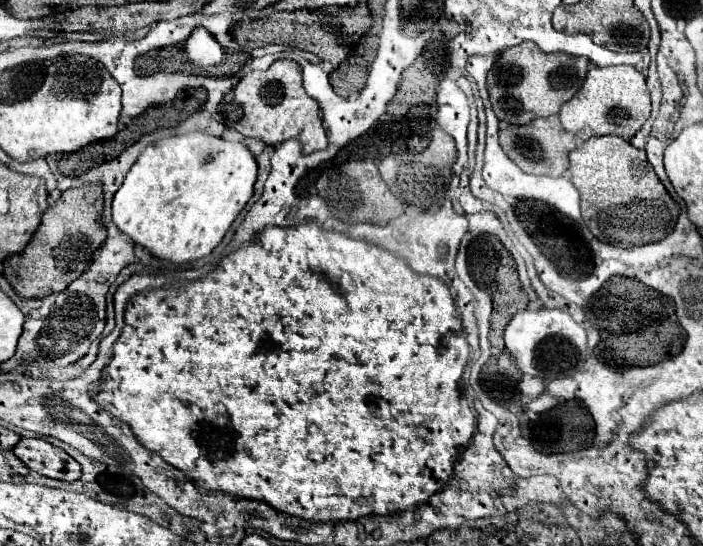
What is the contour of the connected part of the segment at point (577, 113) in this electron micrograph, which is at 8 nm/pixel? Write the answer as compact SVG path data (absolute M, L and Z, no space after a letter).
M591 65L583 87L575 93L573 99L569 99L561 107L559 119L565 131L573 133L581 141L593 135L619 135L629 141L649 119L649 113L651 113L651 101L649 101L645 77L635 67L631 65L619 65L619 67Z

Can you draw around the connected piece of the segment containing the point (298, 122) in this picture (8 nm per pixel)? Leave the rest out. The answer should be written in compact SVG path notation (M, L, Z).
M279 59L267 71L247 73L237 87L225 95L225 101L219 103L223 123L241 135L259 137L267 145L279 145L291 137L299 137L303 143L303 153L313 153L327 147L327 133L319 111L319 103L303 89L301 65L291 59Z

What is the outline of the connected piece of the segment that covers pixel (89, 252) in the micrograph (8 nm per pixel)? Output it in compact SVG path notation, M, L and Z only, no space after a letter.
M85 183L79 187L67 189L43 213L41 225L33 233L33 239L29 241L25 251L19 255L11 255L3 261L3 273L5 273L7 281L15 287L15 291L19 291L19 295L23 295L25 299L51 295L51 291L63 291L73 279L79 277L79 273L83 273L83 269L89 267L93 253L103 245L105 237L107 237L107 229L103 223L103 187L101 187L101 183Z

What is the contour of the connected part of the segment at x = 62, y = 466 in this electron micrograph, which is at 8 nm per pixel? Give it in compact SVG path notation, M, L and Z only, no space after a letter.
M21 439L13 453L33 471L63 479L63 481L77 481L81 477L81 465L67 455L61 447L47 443L45 439Z

